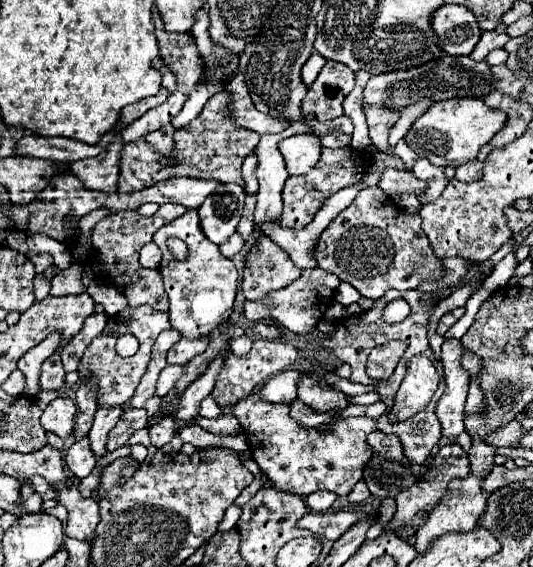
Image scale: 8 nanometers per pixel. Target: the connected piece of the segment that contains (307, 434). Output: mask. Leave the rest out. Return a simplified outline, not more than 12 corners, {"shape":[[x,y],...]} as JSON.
{"shape":[[238,401],[262,473],[278,491],[348,495],[372,457],[372,417],[328,435],[288,405]]}

